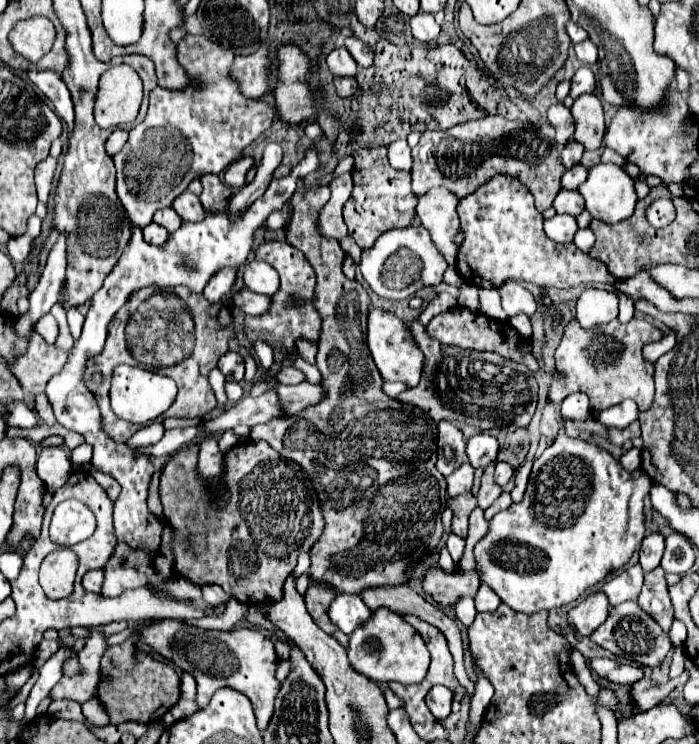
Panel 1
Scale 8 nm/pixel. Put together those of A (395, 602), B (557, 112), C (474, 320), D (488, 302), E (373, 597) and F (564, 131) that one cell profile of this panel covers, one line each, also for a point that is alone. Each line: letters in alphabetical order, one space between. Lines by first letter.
A E
B F
C
D

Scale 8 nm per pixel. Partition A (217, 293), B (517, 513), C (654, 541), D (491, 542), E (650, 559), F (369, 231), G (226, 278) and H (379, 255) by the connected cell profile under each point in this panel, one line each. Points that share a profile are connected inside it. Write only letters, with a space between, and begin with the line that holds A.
A G
B D
C E
F
H

